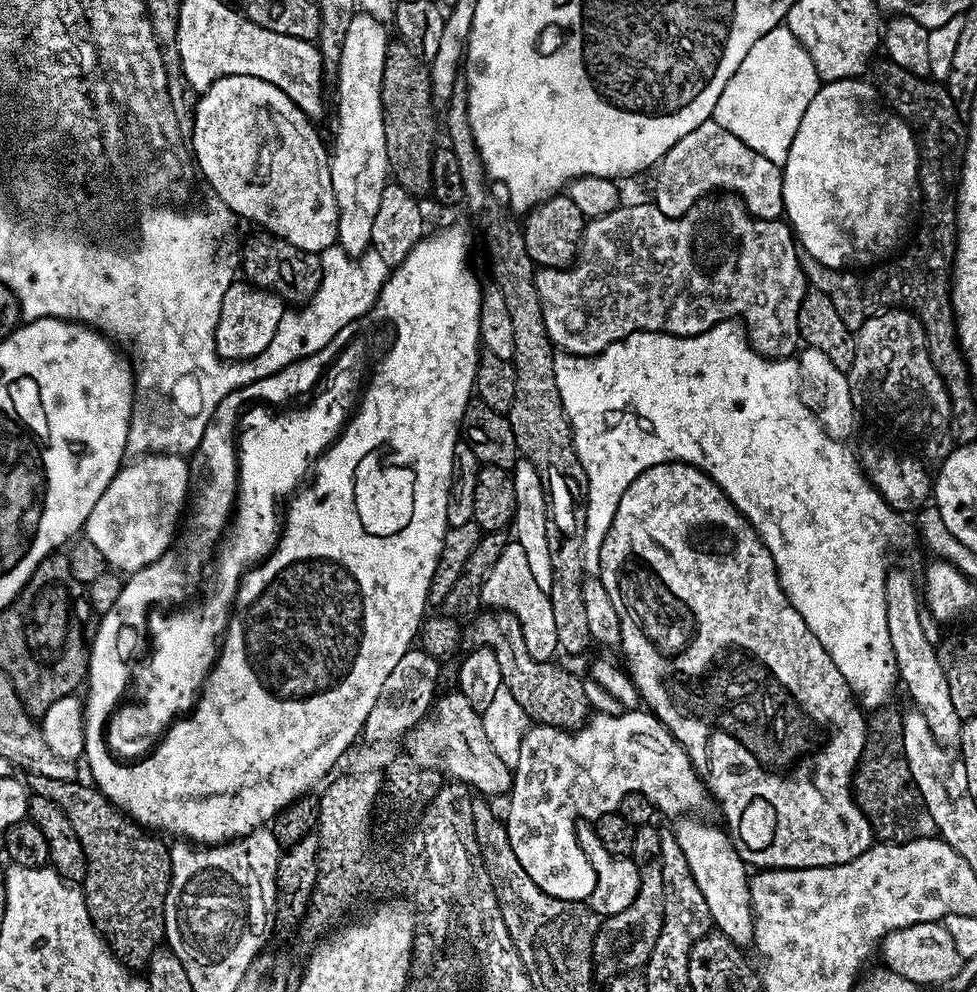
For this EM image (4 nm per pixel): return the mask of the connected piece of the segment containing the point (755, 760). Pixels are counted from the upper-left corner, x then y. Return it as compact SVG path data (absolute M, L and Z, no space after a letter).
M679 462L659 464L653 468L647 468L645 472L638 474L638 478L634 478L634 482L630 482L626 494L622 494L622 498L618 502L618 510L614 514L614 522L610 522L610 530L602 542L598 577L614 604L615 613L618 614L618 623L621 627L621 640L618 648L619 651L624 651L624 660L628 663L626 672L631 677L634 688L639 693L639 699L642 701L643 707L651 712L653 716L657 716L660 723L667 728L672 737L684 747L684 753L692 759L692 766L696 769L696 775L704 781L705 789L710 793L711 799L713 796L720 803L720 812L724 815L725 822L723 821L723 823L726 825L727 831L739 843L741 840L748 847L739 849L740 856L744 859L745 864L756 870L833 868L835 864L845 864L854 858L858 858L858 854L862 854L865 850L872 847L874 843L872 827L866 818L866 814L856 805L856 798L852 790L852 778L856 775L856 764L860 761L860 755L864 749L864 738L866 735L865 713L862 711L851 686L846 682L846 678L842 678L842 673L838 671L838 666L834 666L830 654L826 654L822 642L818 642L818 638L814 638L814 634L808 629L806 622L802 622L802 614L798 614L798 610L794 610L794 606L786 598L776 573L774 558L770 554L770 550L766 550L766 546L760 541L760 535L756 533L754 526L728 501L728 496L725 492L701 468L696 468L693 464L682 464Z

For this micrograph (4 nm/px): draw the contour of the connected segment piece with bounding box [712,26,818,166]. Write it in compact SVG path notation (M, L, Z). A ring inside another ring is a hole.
M781 26L762 34L762 38L750 46L746 58L742 58L742 66L738 66L730 82L726 82L726 90L722 90L714 105L712 119L737 136L741 144L782 166L788 157L790 142L794 142L794 134L798 134L798 122L817 87L818 77L810 54L787 26Z

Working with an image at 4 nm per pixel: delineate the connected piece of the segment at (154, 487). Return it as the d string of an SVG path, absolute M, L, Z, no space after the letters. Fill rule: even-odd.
M144 454L133 460L136 460L133 464L128 462L121 467L110 486L106 486L102 498L94 502L94 510L90 510L90 518L86 518L82 529L83 535L102 550L105 565L121 574L131 574L150 566L173 547L188 499L188 460L183 455Z

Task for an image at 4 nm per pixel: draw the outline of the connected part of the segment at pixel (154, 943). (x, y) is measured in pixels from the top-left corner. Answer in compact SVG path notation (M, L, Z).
M29 775L26 783L35 795L50 798L50 802L54 802L54 806L58 806L58 810L62 810L62 814L70 818L70 826L74 826L74 834L78 834L78 842L82 842L82 850L86 854L86 878L82 891L86 910L90 914L96 932L115 956L122 954L120 963L125 968L143 969L148 963L150 954L154 954L154 950L161 947L164 940L164 896L168 893L172 877L169 845L155 840L160 839L155 835L146 834L145 829L135 820L129 820L120 809L108 803L99 788L92 784L82 784L79 779L59 780L34 775Z

